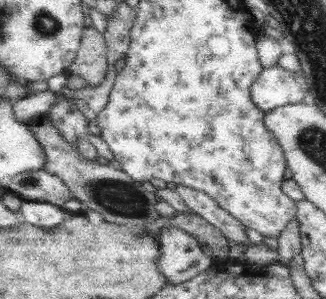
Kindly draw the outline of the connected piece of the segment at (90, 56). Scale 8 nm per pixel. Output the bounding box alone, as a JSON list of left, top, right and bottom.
[68,26,108,87]

